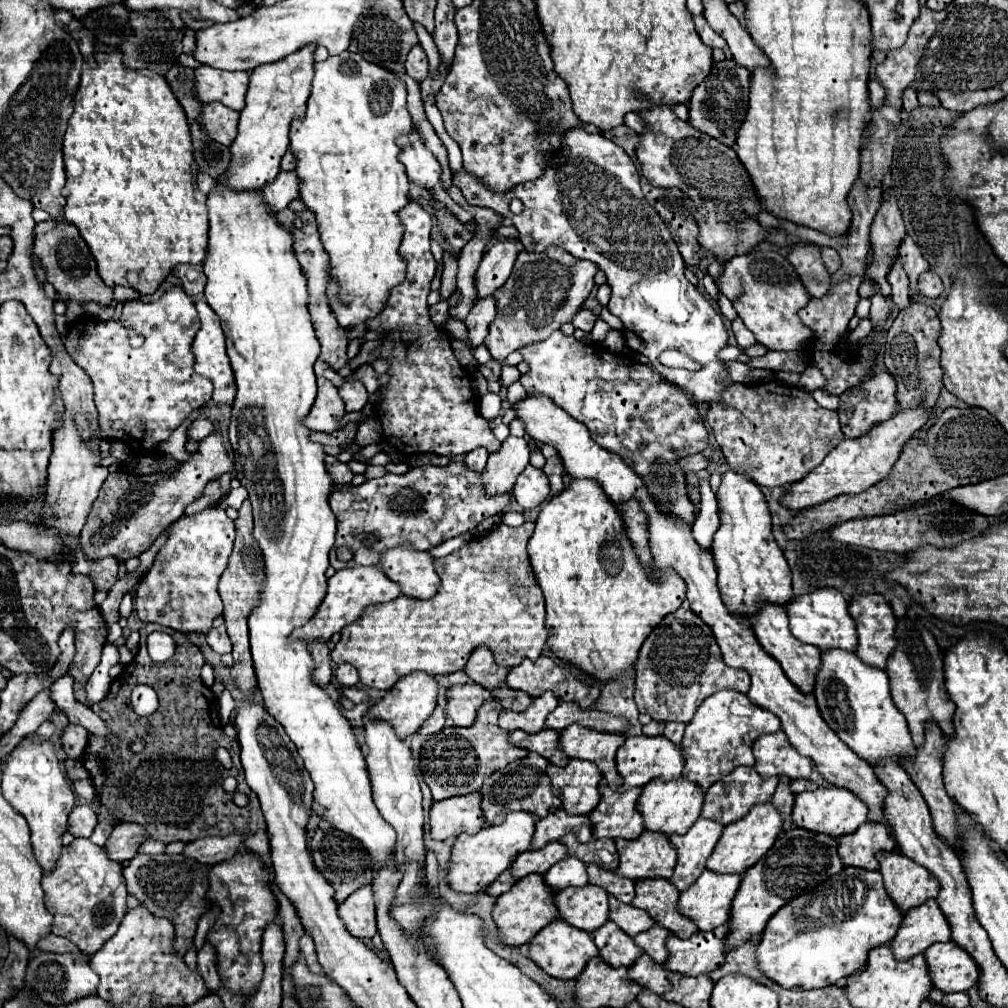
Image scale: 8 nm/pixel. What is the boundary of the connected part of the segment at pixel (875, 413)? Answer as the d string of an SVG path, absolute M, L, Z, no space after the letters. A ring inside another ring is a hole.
M888 371L860 383L864 397L840 397L838 417L844 437L866 435L872 425L890 419L898 411L896 383Z

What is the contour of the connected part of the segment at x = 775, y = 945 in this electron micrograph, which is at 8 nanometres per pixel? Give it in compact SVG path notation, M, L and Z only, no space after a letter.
M844 867L818 889L790 899L762 931L758 943L758 969L784 989L820 989L866 967L868 951L886 945L896 935L902 913L888 897L882 875Z

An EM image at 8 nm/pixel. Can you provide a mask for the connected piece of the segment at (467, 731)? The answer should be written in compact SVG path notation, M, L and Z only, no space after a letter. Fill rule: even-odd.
M492 699L480 705L476 721L470 727L448 725L440 733L428 737L420 751L420 771L426 785L432 791L434 801L442 801L456 795L474 793L482 787L484 779L490 777L496 769L506 767L510 761L526 757L526 749L514 747L508 739L508 731L498 727L498 715L502 705Z

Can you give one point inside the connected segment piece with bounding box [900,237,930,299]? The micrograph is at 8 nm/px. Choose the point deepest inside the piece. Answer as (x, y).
(914, 263)

